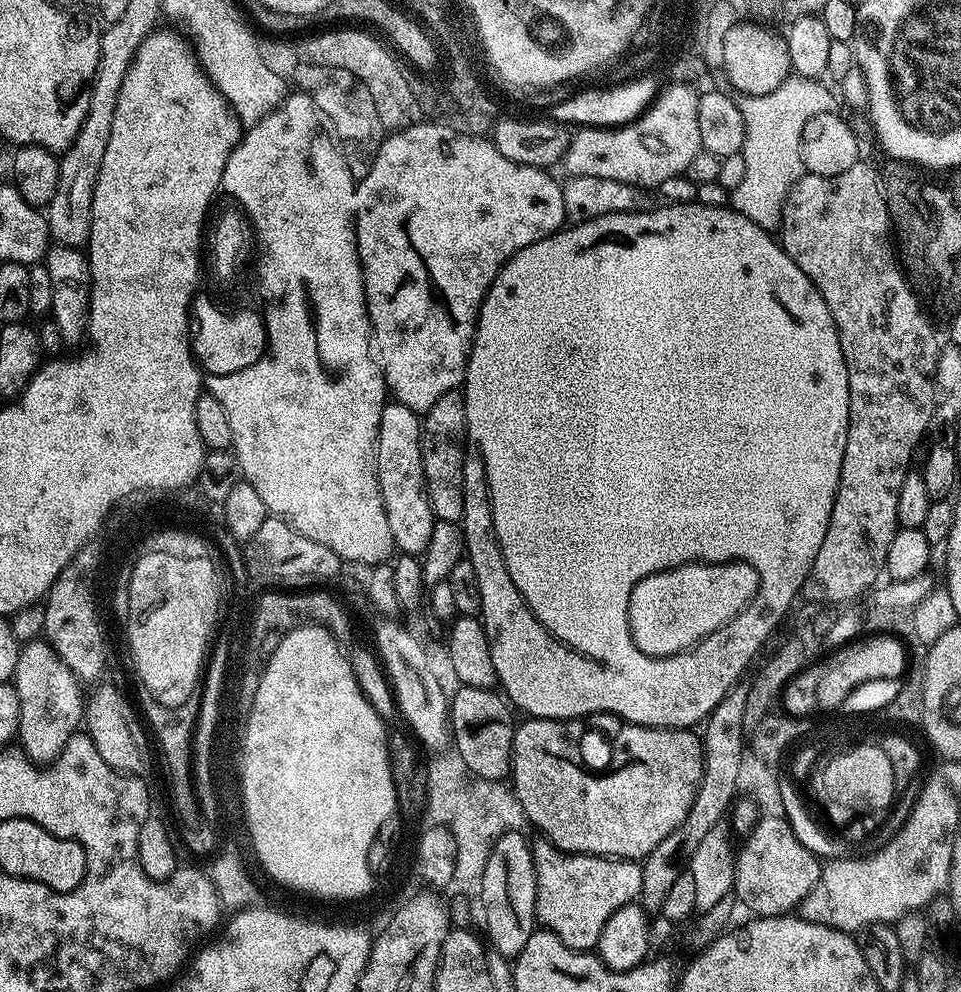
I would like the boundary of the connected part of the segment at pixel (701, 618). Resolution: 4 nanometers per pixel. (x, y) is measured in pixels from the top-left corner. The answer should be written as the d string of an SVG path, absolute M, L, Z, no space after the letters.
M693 562L670 571L655 572L638 582L627 603L629 641L647 656L684 652L733 619L756 596L754 588L736 588L736 568L748 563Z

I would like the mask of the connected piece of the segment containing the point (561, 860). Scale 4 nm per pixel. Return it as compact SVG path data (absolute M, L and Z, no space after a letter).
M537 839L531 845L532 861L536 871L536 919L541 929L552 932L575 952L592 952L602 934L602 926L610 922L614 910L633 903L642 890L642 870L634 860L622 860L606 856L585 856L582 852L563 852L549 840Z

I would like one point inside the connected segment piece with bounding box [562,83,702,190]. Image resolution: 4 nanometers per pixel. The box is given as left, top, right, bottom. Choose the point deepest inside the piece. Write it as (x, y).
(659, 144)

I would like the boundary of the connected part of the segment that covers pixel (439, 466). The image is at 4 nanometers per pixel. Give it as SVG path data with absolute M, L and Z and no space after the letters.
M463 391L447 392L430 406L430 410L423 413L420 425L420 449L422 450L422 470L424 471L424 489L432 507L432 514L437 521L459 524L462 518L462 506L466 499L462 486L462 466L466 455L466 437L468 436L468 423L466 422L466 402Z

